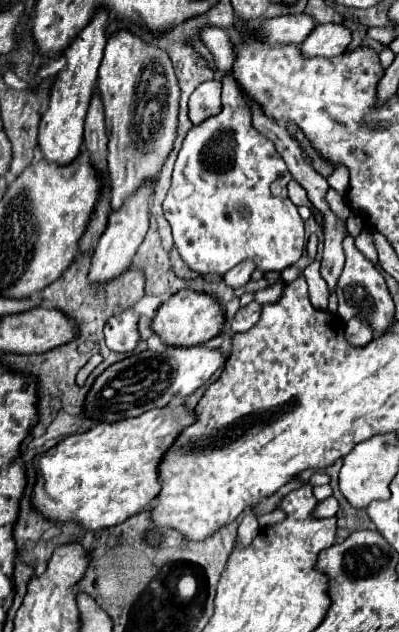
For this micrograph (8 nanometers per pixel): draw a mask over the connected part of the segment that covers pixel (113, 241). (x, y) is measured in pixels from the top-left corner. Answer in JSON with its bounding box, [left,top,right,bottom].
[89,184,153,284]

